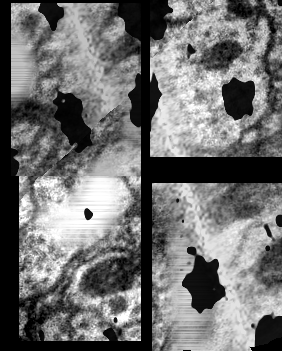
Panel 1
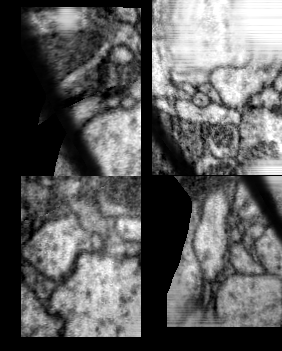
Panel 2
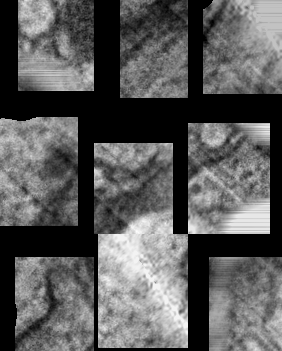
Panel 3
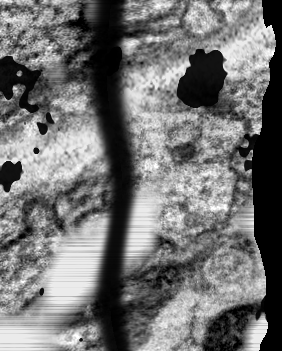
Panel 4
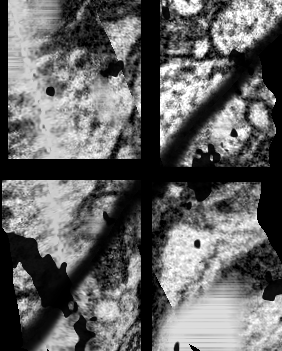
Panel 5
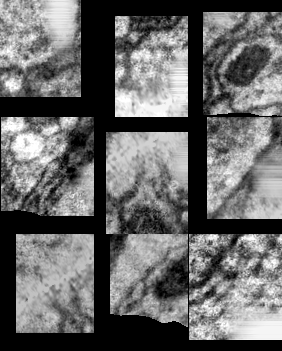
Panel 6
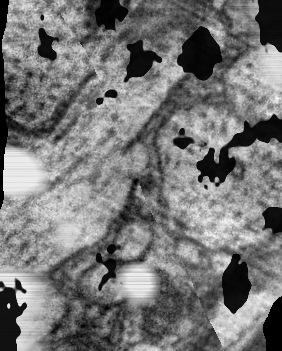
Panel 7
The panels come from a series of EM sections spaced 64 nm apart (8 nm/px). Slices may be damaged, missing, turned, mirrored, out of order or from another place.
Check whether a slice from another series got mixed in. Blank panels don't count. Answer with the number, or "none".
2

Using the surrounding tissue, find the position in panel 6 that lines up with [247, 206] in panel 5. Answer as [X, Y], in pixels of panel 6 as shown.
[76, 91]

